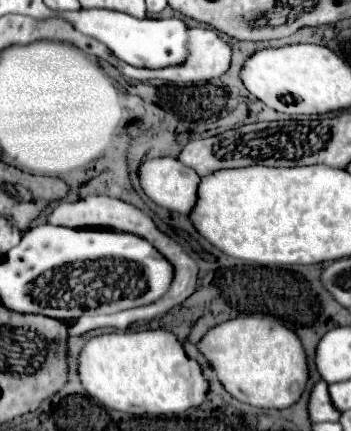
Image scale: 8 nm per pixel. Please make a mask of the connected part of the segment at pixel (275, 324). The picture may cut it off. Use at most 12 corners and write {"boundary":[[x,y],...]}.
{"boundary":[[236,317],[198,343],[226,391],[292,407],[310,369],[272,317]]}

